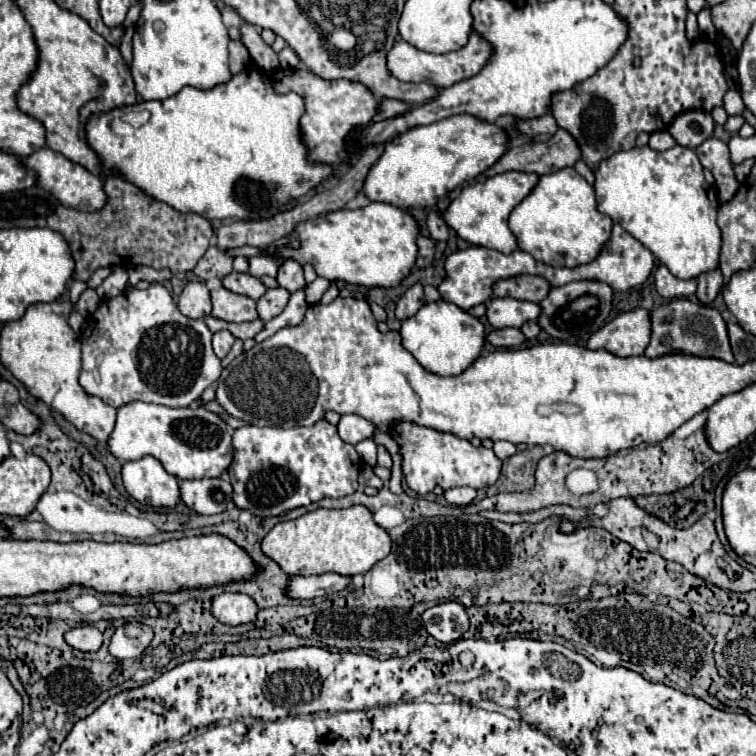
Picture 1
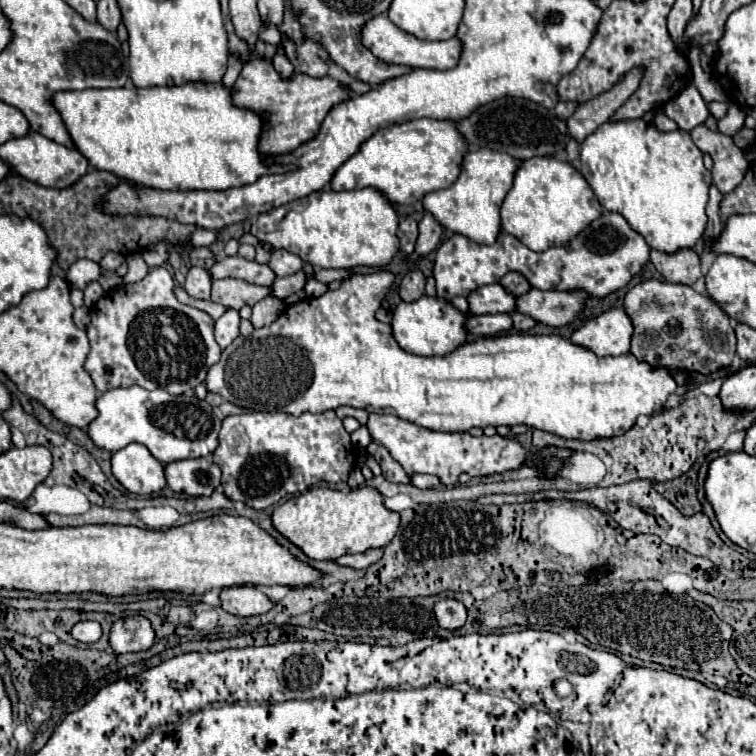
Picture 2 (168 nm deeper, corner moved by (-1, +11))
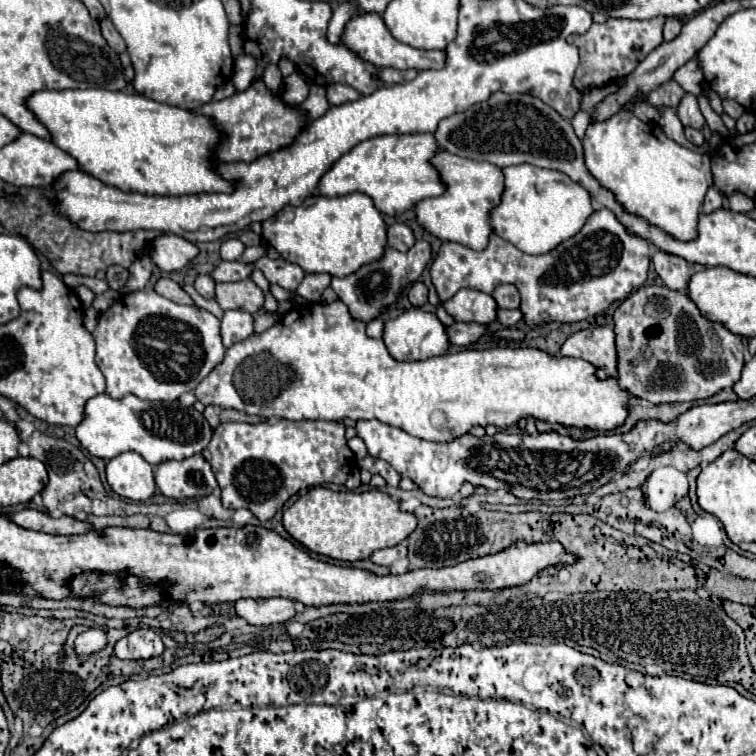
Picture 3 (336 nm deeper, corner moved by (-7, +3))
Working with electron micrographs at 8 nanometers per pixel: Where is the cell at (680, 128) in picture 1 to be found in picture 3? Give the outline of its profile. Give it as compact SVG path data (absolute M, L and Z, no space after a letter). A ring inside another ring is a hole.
M684 94L684 98L680 100L676 112L678 112L678 118L684 126L692 126L692 128L700 130L706 124L704 116L698 108L698 98L694 94Z

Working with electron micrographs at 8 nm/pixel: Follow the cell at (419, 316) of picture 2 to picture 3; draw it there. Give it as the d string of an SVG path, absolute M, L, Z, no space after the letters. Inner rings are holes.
M410 308L404 314L400 314L398 318L384 320L382 340L384 340L390 356L398 362L426 360L426 358L432 358L432 356L440 356L440 354L446 354L446 350L450 346L448 334L444 332L444 324L440 324L440 320L434 314L424 312L420 308Z

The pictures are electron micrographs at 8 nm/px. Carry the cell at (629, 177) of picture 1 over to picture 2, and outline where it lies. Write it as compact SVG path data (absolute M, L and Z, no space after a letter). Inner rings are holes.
M644 120L606 122L582 142L580 160L580 172L602 208L622 214L630 228L644 236L650 248L660 252L696 248L706 232L706 204L712 176L704 168L702 152L688 132L660 132Z

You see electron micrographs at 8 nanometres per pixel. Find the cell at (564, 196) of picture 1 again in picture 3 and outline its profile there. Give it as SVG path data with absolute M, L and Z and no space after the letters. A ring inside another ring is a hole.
M516 164L502 168L504 192L500 204L488 214L492 230L528 254L546 254L560 242L572 238L588 216L594 212L590 194L564 172L536 168L532 164Z

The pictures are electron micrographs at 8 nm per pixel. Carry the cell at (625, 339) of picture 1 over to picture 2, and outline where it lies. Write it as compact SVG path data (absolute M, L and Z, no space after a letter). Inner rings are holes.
M612 308L578 328L570 340L592 350L596 356L620 356L630 352L634 326L624 308Z

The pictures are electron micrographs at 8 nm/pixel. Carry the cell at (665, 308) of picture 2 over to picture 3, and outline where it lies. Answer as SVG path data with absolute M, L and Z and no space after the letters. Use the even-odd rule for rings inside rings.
M642 286L632 292L614 312L614 332L618 352L616 380L620 388L652 404L708 398L722 388L734 386L744 366L744 344L740 336L728 332L722 324L706 320L686 292L666 290L666 286Z

